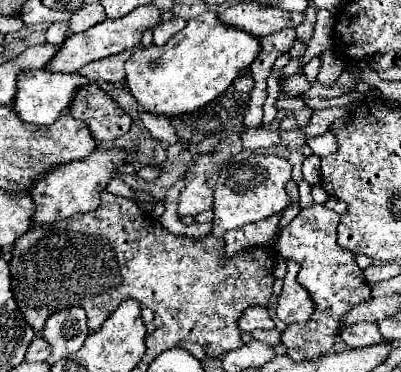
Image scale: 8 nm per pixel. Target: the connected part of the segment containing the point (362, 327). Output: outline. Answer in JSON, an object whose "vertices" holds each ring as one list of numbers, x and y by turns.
{"vertices":[[359,322,351,328,345,328,341,332,341,338,349,348,365,348,383,340,375,322]]}

